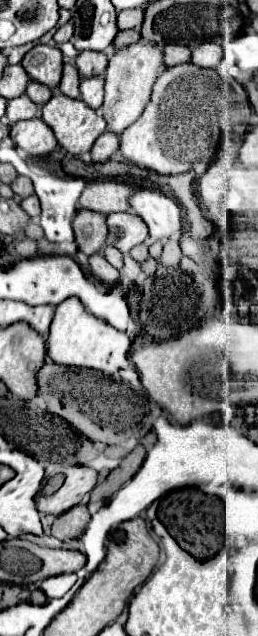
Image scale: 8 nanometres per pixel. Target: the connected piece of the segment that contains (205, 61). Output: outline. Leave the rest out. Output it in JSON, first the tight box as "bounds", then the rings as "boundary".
{"bounds":[190,42,222,68],"boundary":[[[204,42],[192,50],[190,60],[200,68],[216,68],[222,60],[222,48],[216,42]]]}

